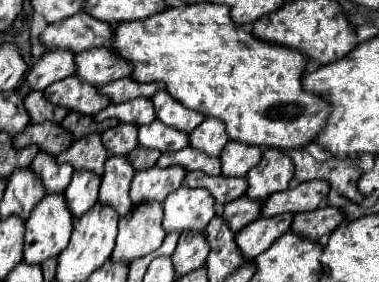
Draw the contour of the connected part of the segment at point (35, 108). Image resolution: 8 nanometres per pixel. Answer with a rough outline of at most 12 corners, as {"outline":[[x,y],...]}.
{"outline":[[32,91],[26,97],[26,109],[32,123],[62,119],[68,107],[50,103],[44,91]]}

